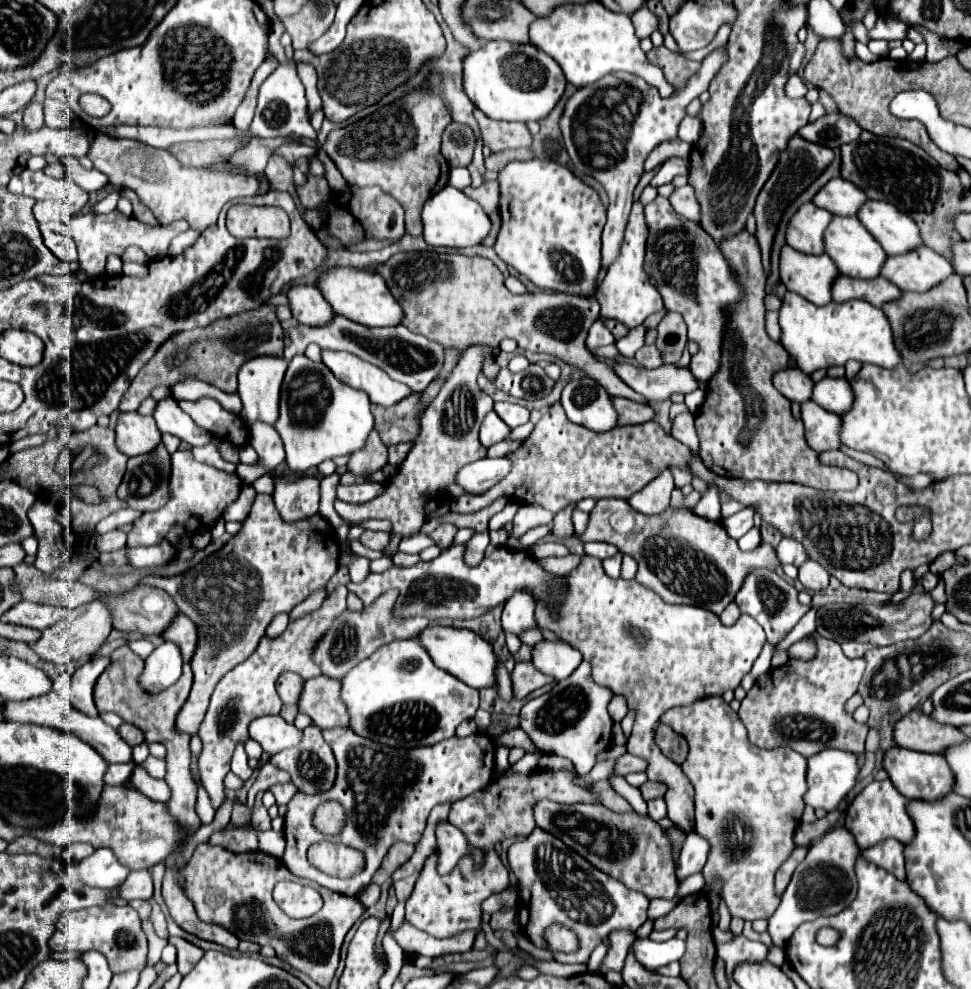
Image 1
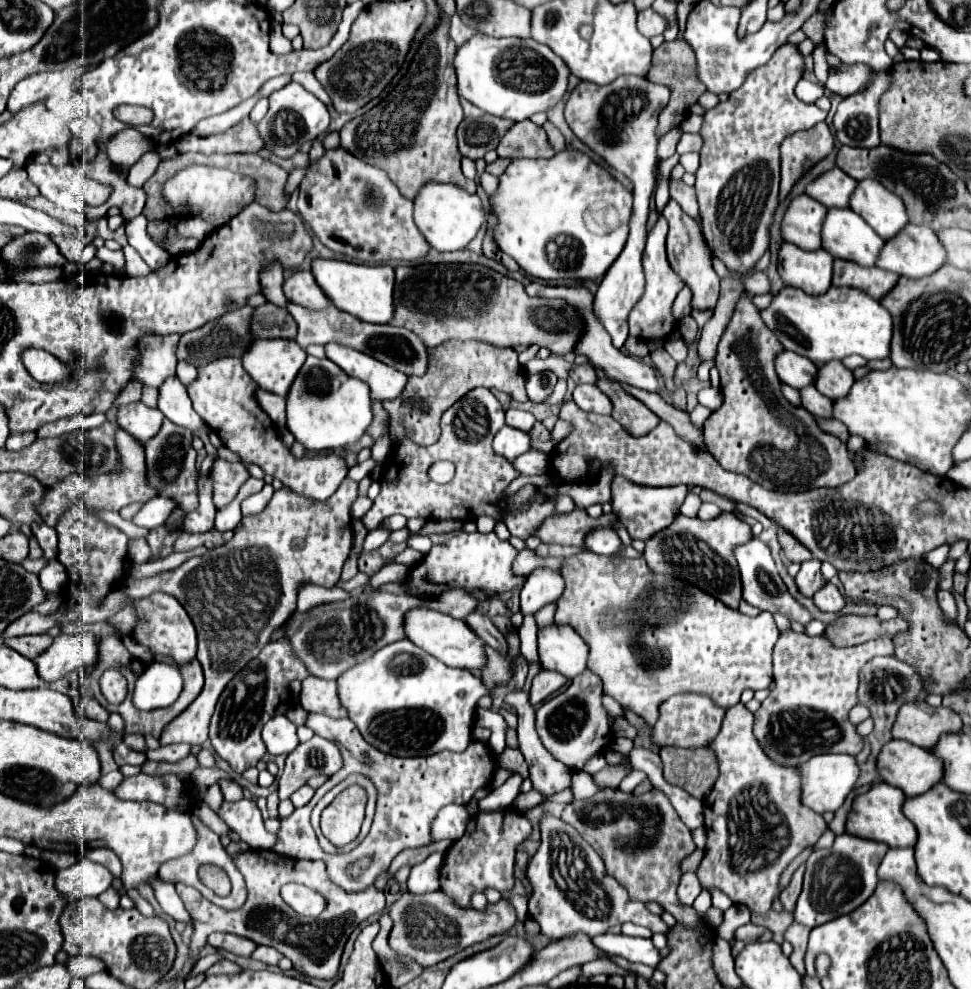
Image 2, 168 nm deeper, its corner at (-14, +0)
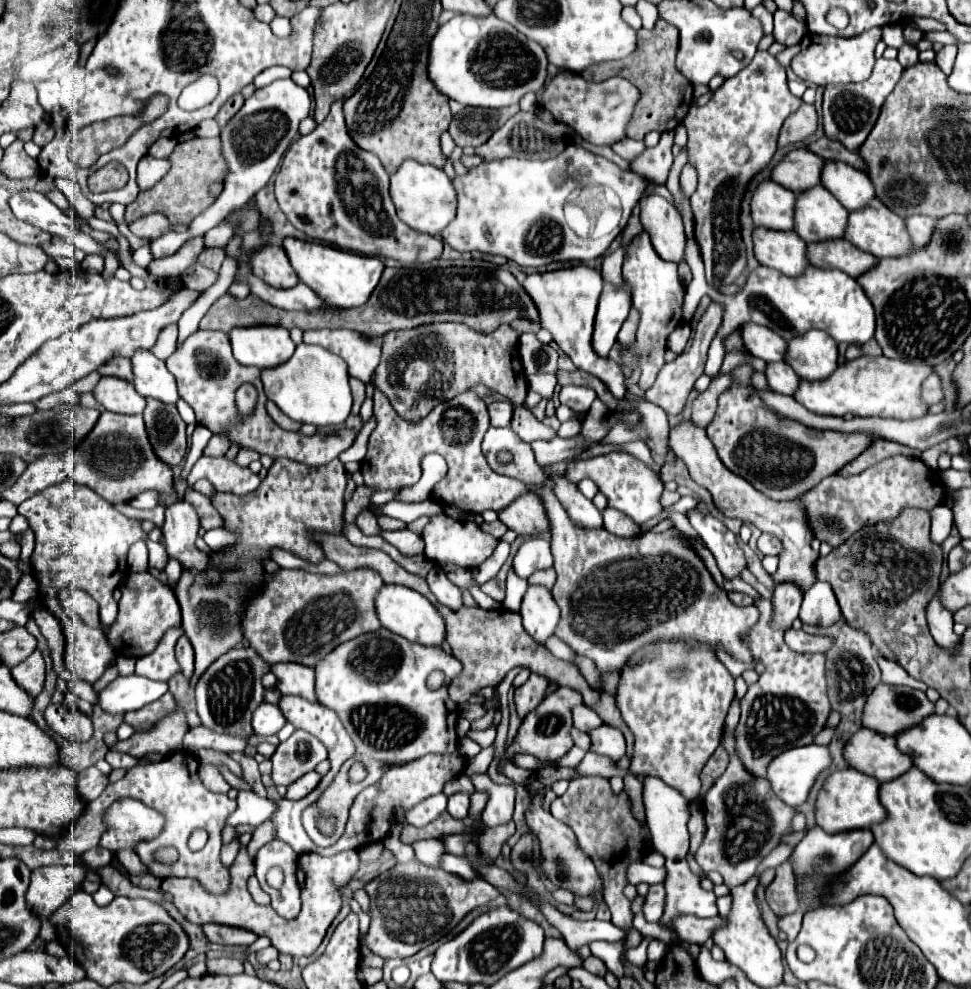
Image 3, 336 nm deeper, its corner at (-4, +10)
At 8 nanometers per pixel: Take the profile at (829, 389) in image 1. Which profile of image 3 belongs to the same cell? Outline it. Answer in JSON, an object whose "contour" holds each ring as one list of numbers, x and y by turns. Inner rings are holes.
{"contour":[[810,330,802,336,796,336,788,342,784,362,792,366,792,370,802,378,802,380,826,380,838,366,838,346,836,342,820,330]]}

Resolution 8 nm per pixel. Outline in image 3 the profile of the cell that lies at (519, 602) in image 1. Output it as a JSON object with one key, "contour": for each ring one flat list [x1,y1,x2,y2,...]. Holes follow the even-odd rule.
{"contour":[[544,538,526,540,514,556,514,570,520,578,530,578,532,572,552,566,550,542]]}

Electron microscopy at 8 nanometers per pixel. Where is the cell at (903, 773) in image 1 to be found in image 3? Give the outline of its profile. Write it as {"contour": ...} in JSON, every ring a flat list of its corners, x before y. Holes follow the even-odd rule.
{"contour":[[860,728,844,746,844,760,860,770,876,778,878,782,894,780,912,768,912,760,908,754,902,754,896,748,894,736,884,736,878,732,870,732]]}

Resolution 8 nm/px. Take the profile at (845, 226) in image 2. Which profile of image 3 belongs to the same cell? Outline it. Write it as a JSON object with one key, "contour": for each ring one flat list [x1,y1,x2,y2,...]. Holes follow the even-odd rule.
{"contour":[[820,184,796,196,794,232,808,244,842,238,846,220,848,210]]}

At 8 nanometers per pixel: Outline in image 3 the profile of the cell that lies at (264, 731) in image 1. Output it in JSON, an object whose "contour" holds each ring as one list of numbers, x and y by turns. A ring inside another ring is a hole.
{"contour":[[262,702,254,714,252,714,252,728,258,736,272,736,272,734,278,734,280,728,286,724,282,712,278,706,274,704,266,704]]}

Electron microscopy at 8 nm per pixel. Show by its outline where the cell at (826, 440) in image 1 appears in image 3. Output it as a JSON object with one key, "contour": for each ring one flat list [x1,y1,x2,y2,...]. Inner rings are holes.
{"contour":[[768,362,766,380,774,392,788,394,788,396,792,396,792,392,796,392,798,382,800,382,796,372,792,372,792,368,788,368,788,364,784,364,784,362]]}

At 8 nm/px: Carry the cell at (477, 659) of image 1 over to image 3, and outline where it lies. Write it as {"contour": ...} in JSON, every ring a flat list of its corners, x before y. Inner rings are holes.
{"contour":[[384,584,384,588,380,588,376,594,376,614,378,614,382,628,398,636,404,636,412,642,420,642,426,646,440,646,446,640,444,620,440,612,430,604,430,600,426,600,416,590,408,590,406,586]]}

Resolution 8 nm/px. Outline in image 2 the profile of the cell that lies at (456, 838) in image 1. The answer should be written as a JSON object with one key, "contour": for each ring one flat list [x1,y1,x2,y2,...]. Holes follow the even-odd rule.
{"contour":[[458,804,444,806,438,812,438,818,434,820,434,826,432,826,434,842,436,840,452,840,454,842,461,838,465,834,469,818,470,815,464,806,458,806]]}

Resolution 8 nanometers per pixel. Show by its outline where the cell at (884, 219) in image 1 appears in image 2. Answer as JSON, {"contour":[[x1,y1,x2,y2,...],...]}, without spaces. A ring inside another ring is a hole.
{"contour":[[870,178,866,182,858,182,850,208,860,214,886,242,896,238,904,226,910,224,904,202,878,186,878,182,870,182]]}

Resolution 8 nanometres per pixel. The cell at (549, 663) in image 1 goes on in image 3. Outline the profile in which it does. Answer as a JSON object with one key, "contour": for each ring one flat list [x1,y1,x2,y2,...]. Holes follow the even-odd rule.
{"contour":[[528,586,526,594,522,598,520,616,524,618,526,632,538,644,544,644,554,634,554,628,558,626,560,608,556,606,548,588]]}

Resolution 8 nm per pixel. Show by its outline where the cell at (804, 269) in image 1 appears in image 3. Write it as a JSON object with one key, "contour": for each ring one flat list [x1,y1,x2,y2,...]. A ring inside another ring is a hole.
{"contour":[[752,230,754,256,762,266,776,268,786,276,800,276,808,268,806,244,794,230]]}

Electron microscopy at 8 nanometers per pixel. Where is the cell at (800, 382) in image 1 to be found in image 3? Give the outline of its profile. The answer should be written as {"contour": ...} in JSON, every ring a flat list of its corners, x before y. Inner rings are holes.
{"contour":[[742,324,742,344,744,348,756,356,762,358,764,362,778,362,784,360,784,348,786,348,786,340,782,340,776,332,772,332,770,328,764,328,760,324]]}

